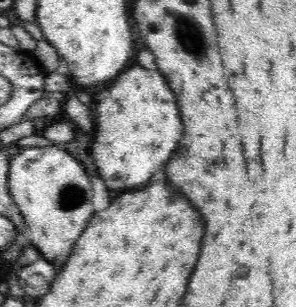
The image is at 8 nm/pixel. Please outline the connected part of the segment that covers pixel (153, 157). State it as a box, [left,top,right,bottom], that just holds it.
[91,67,183,191]

